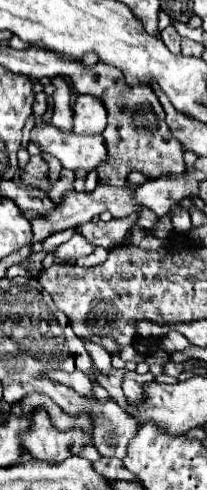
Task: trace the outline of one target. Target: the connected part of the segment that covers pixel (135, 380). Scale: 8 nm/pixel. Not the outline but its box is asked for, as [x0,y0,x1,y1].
[123,371,154,403]

